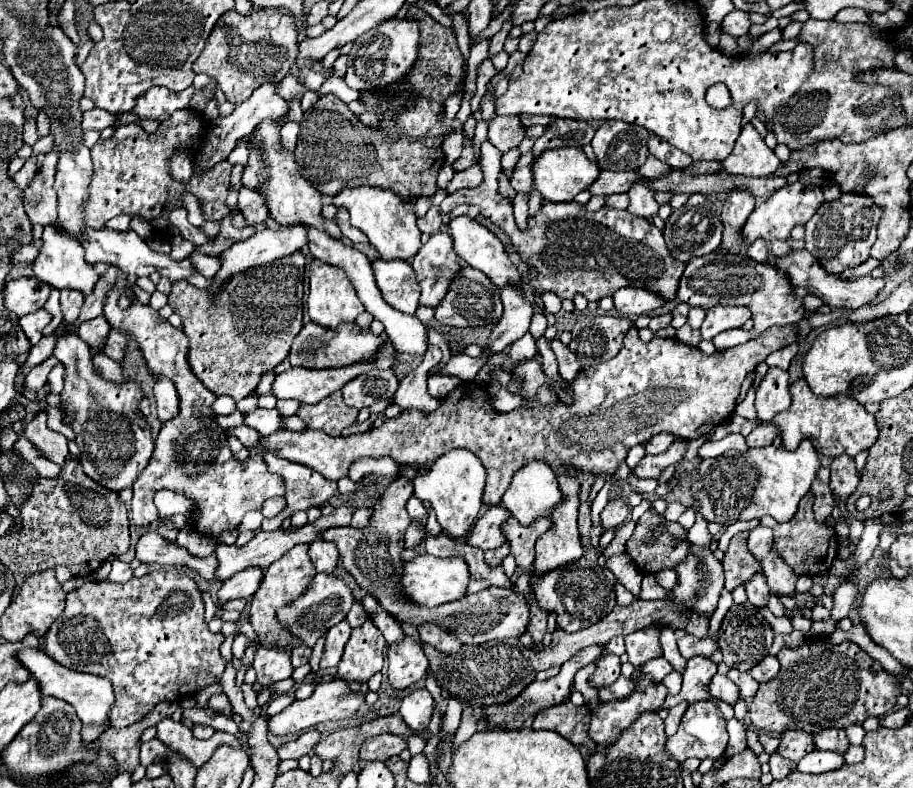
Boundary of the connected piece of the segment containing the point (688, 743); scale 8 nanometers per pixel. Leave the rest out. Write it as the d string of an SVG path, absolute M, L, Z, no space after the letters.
M694 702L688 706L688 710L684 712L682 716L682 722L680 722L680 728L674 736L668 738L666 742L666 750L678 760L678 762L684 762L686 758L698 758L698 760L704 760L704 758L722 758L724 750L726 750L726 744L728 744L728 732L726 732L726 720L722 718L718 706L714 702Z

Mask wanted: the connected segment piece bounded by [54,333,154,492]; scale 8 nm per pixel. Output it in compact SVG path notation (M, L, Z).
M66 333L59 336L54 356L60 364L64 364L64 416L74 414L74 422L70 426L74 428L76 444L82 450L80 464L86 476L90 476L94 482L106 486L108 490L120 492L122 488L128 488L136 482L154 450L150 426L138 412L138 404L144 394L140 384L132 380L118 386L100 378L92 366L89 346L78 334Z

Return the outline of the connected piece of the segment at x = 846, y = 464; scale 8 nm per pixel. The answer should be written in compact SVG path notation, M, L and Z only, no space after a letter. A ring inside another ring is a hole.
M842 454L842 456L832 460L832 466L830 466L830 490L834 494L838 494L840 498L846 500L856 490L858 482L860 482L860 478L856 474L856 466L854 466L852 458L846 458Z

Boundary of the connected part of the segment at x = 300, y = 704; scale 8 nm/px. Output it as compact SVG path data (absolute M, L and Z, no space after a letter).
M334 680L334 682L328 682L328 684L318 684L312 692L310 698L306 700L294 700L288 708L284 708L282 712L274 714L268 718L268 730L274 734L274 736L284 736L284 734L298 734L298 732L304 732L304 730L310 730L314 728L316 724L320 722L328 722L328 720L346 720L350 718L358 708L360 704L364 704L364 696L358 694L358 692L352 692L348 688L346 682L342 680Z

